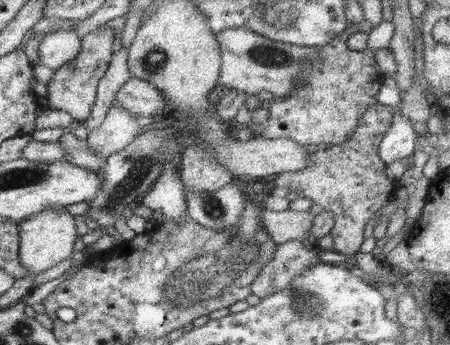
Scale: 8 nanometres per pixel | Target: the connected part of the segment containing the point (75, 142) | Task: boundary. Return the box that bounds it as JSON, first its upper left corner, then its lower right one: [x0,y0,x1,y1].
[57,131,106,171]

